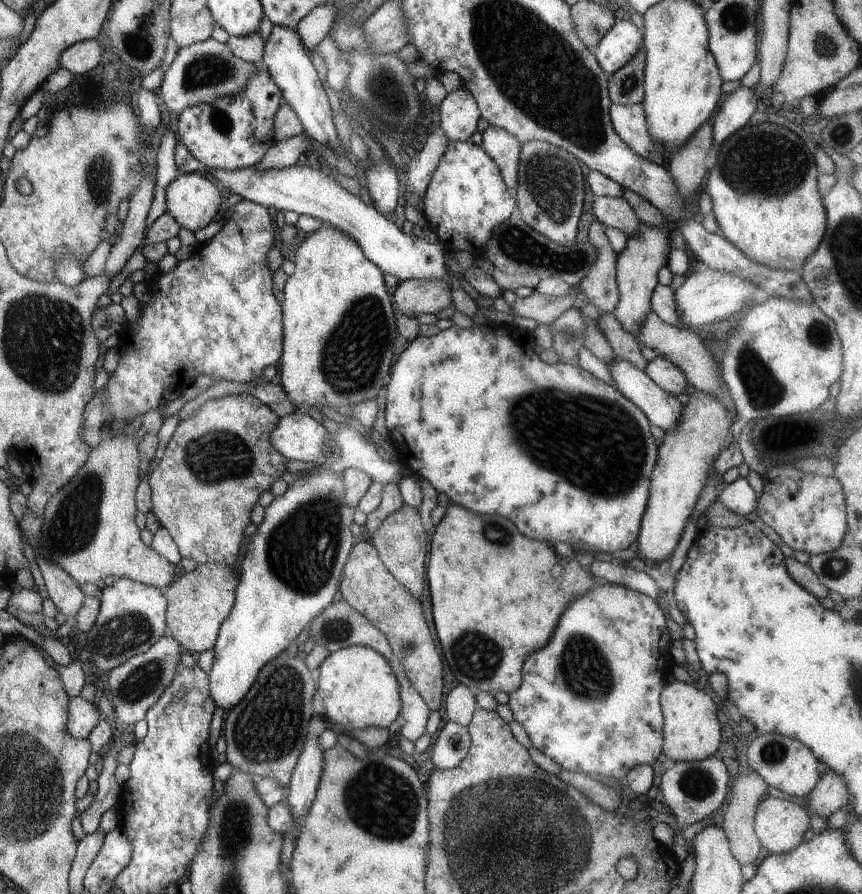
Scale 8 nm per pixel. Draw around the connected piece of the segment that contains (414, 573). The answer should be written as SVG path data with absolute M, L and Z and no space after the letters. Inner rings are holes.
M405 503L404 508L400 508L400 512L390 514L378 526L378 530L374 532L374 542L372 542L389 572L418 602L424 589L424 572L426 572L424 560L429 552L429 544L428 534L420 522L419 511L414 506L408 506Z

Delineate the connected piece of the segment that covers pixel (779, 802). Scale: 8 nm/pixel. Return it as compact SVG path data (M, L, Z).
M766 795L755 812L755 833L763 851L780 854L803 843L809 822L810 816L804 806Z

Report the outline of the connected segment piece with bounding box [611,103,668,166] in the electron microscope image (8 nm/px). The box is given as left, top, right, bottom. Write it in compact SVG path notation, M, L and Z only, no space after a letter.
M642 103L627 106L612 104L611 118L616 133L633 152L655 164L667 165L668 160L662 156L662 152L654 150Z

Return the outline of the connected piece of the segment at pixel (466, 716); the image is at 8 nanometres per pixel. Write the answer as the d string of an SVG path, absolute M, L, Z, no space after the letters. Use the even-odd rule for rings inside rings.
M461 683L446 697L446 716L461 726L468 727L477 708L475 691Z

